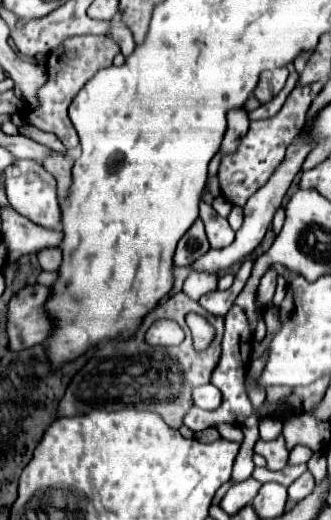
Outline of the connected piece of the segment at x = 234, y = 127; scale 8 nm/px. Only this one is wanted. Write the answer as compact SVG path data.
M239 107L239 109L233 109L227 113L227 133L225 133L225 139L221 143L221 153L227 155L229 151L235 151L237 149L237 143L241 139L241 135L245 135L245 131L249 129L249 113Z

